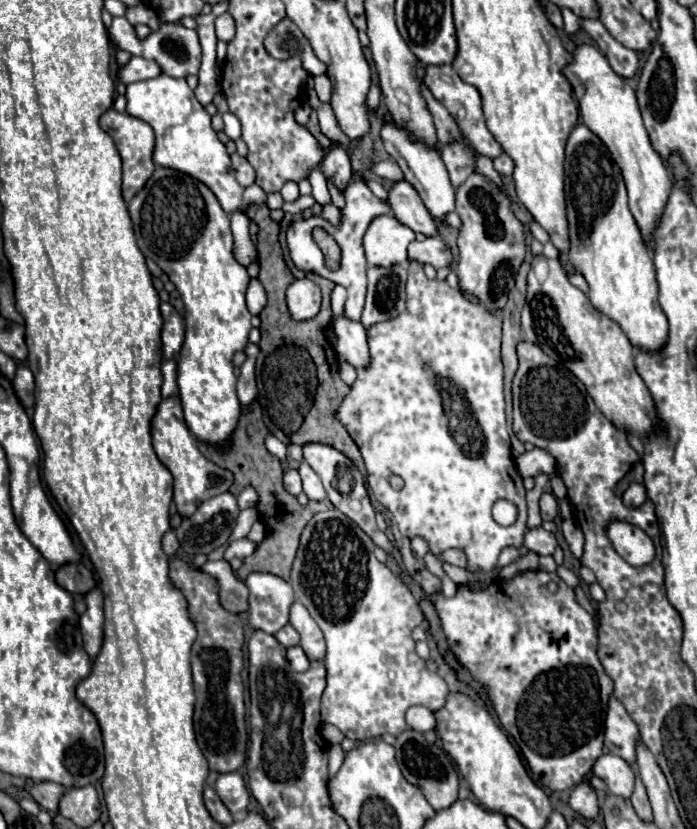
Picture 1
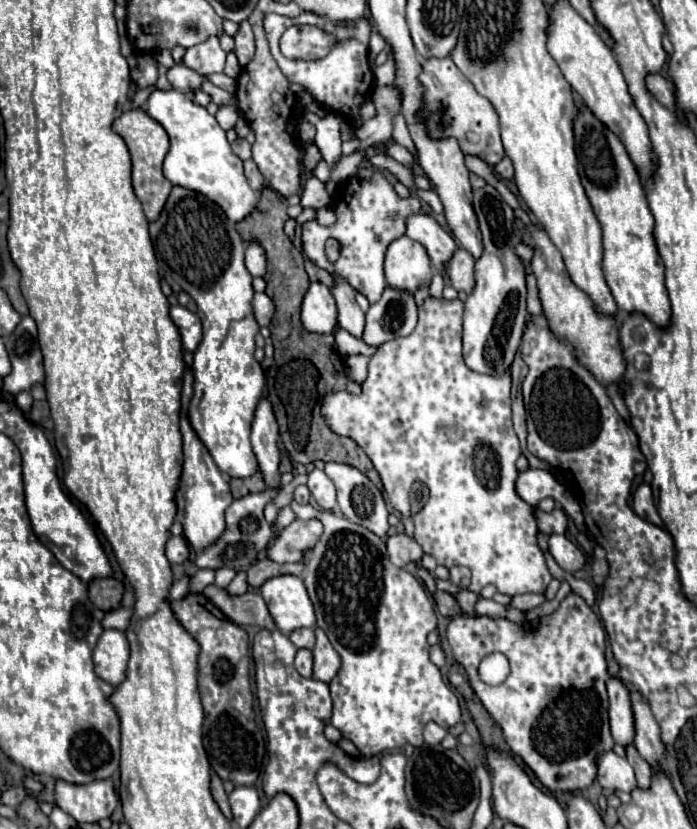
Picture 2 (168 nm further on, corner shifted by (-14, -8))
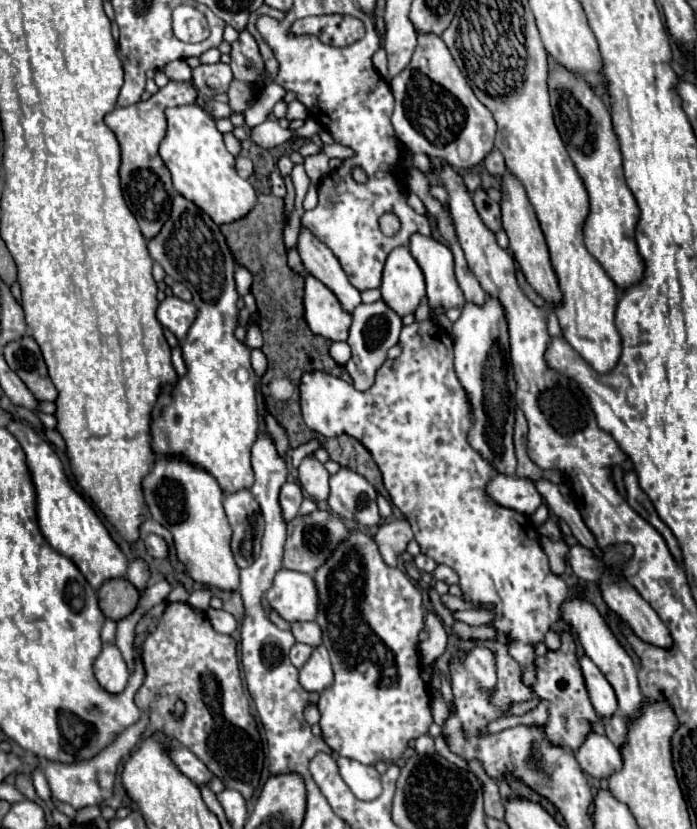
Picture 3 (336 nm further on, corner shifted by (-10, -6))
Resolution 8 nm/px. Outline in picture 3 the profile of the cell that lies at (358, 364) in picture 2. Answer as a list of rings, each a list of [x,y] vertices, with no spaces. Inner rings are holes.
[[[376,301],[376,303],[360,303],[354,311],[352,311],[352,327],[350,327],[350,337],[348,337],[348,345],[352,347],[352,357],[346,363],[346,369],[350,373],[350,377],[354,379],[354,387],[358,391],[366,391],[374,385],[374,375],[376,371],[384,365],[386,361],[386,353],[392,345],[398,343],[398,335],[402,331],[402,319],[390,311],[390,307],[386,307],[386,303]]]

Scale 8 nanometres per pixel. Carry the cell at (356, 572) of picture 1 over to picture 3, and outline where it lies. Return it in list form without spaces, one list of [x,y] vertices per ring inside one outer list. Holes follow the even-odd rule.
[[[350,531],[350,537],[340,543],[340,547],[334,551],[334,555],[314,573],[314,581],[318,587],[318,595],[320,595],[320,609],[318,609],[318,617],[316,623],[322,629],[322,643],[330,653],[330,661],[332,661],[332,669],[334,669],[334,683],[332,687],[328,687],[326,691],[320,693],[318,699],[318,709],[320,709],[320,729],[322,729],[322,737],[326,741],[326,745],[336,751],[342,757],[348,759],[356,759],[364,765],[376,765],[378,761],[386,761],[386,763],[394,763],[402,757],[404,749],[408,747],[408,741],[426,735],[428,733],[428,725],[432,723],[432,713],[430,713],[430,693],[428,693],[428,685],[422,681],[420,677],[420,659],[418,659],[418,633],[424,627],[424,611],[422,611],[422,595],[420,591],[410,583],[408,575],[400,569],[388,567],[378,551],[378,545],[374,543],[372,537],[360,533],[360,531]]]

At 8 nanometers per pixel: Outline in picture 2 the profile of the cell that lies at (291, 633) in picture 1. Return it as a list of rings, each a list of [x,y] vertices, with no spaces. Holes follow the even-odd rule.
[[[296,629],[294,633],[290,633],[290,641],[298,649],[312,649],[314,647],[314,631],[312,629]]]

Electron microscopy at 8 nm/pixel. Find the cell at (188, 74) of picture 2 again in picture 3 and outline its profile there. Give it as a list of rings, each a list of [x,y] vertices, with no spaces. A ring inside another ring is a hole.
[[[226,63],[216,65],[200,65],[192,71],[192,83],[198,89],[200,95],[214,97],[228,91],[228,85],[232,83],[232,71]]]

